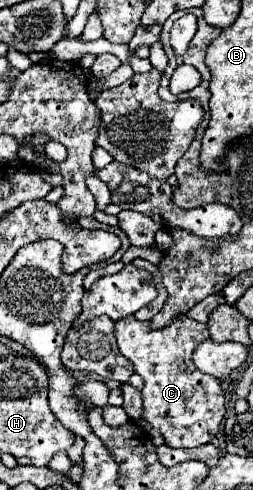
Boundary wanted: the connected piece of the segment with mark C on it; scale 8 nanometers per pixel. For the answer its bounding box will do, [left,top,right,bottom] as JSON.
[116,314,226,448]

